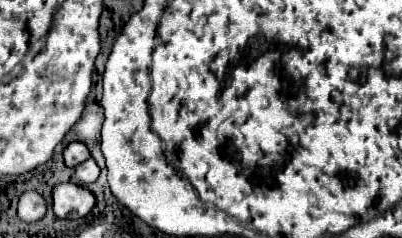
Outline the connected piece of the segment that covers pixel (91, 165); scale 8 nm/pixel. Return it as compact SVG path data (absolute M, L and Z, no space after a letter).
M89 158L89 160L85 160L83 164L79 164L77 168L75 168L75 178L77 178L77 182L79 184L91 184L91 182L95 182L97 180L97 176L99 176L99 166L95 164L95 160L93 158Z

